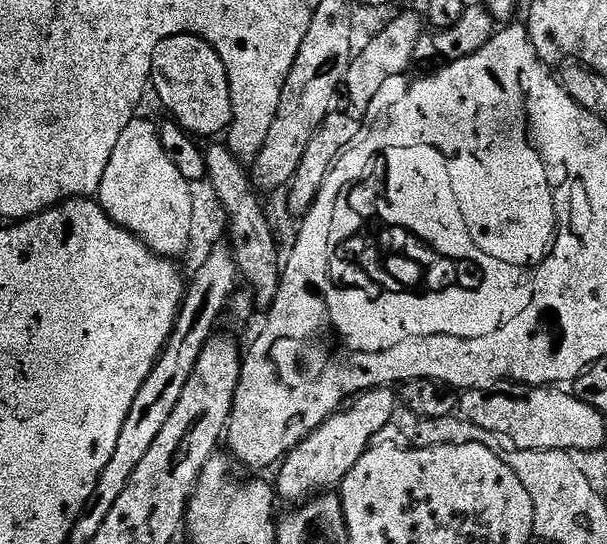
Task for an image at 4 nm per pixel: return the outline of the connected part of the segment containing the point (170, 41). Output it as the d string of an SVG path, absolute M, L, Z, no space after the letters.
M199 35L166 38L154 54L151 82L162 104L187 131L197 136L215 136L230 127L233 91L227 68L215 47Z

